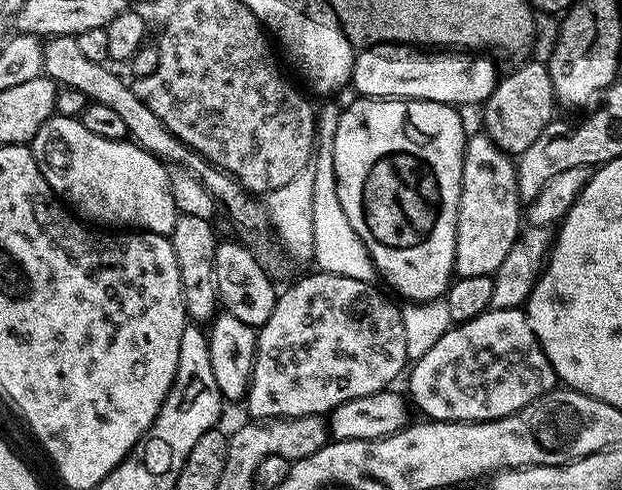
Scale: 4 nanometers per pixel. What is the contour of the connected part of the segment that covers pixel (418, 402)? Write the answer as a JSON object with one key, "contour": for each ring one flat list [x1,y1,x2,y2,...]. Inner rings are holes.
{"contour":[[497,308,487,309,477,318,467,320,463,324,451,327,444,335,441,336,439,342,428,350,427,354,422,355,418,360,413,363,408,377,408,391,411,403,417,408,420,408,422,414,427,419,433,420,450,420,450,421,490,421,496,418,506,417,510,413,519,412,525,405,531,404,536,398,543,396,544,393,551,392,555,389,558,379,555,374,554,367,548,362,548,358,542,352,538,339,532,333,531,327,528,326,525,313,519,308]]}

